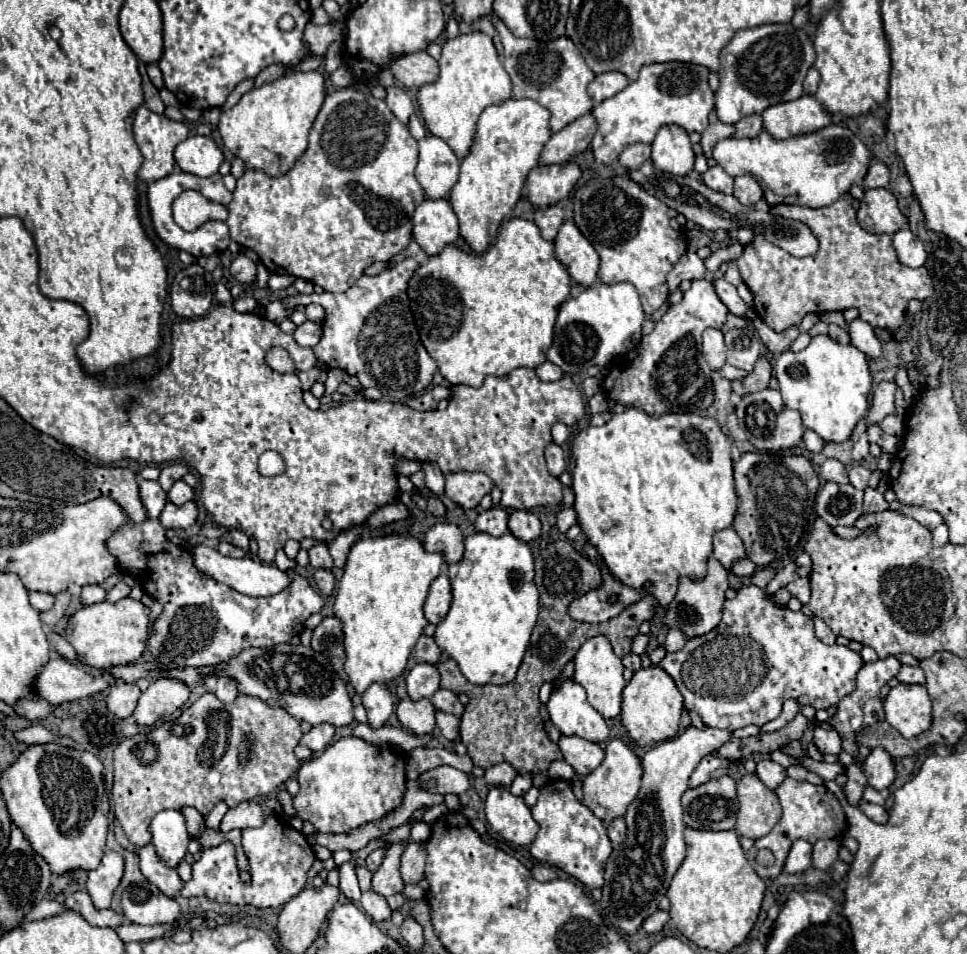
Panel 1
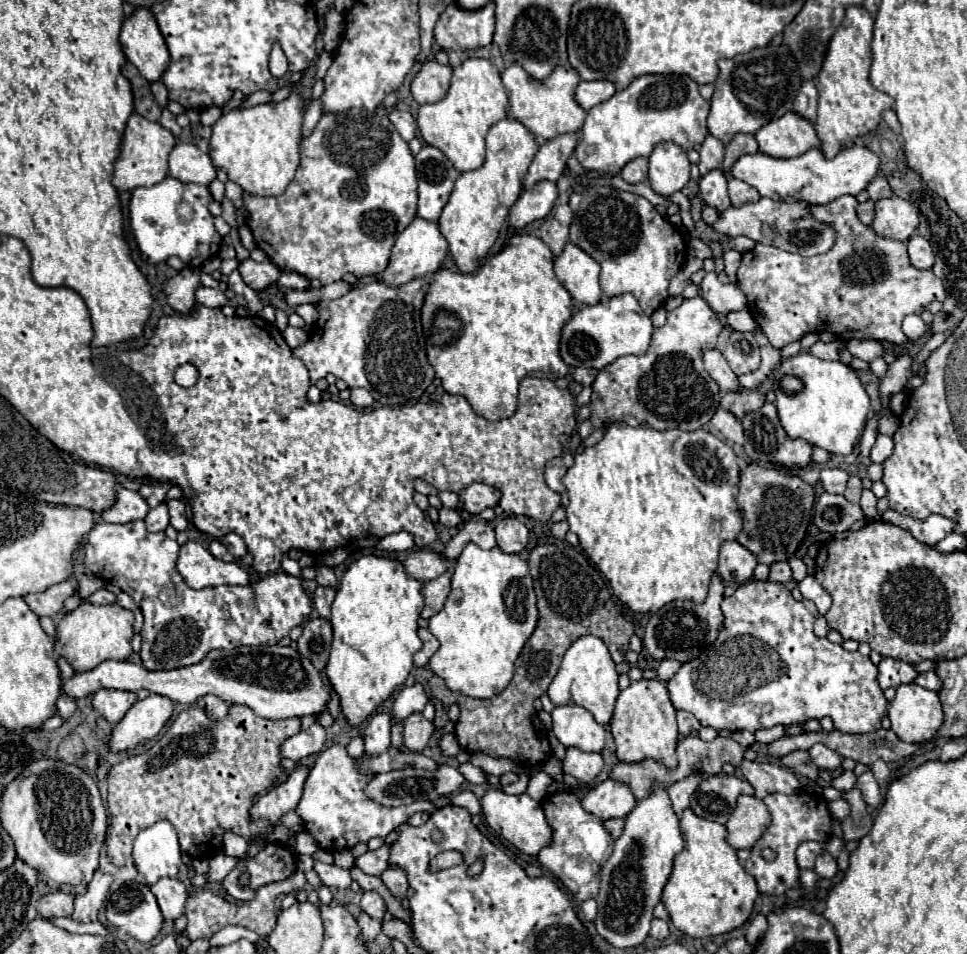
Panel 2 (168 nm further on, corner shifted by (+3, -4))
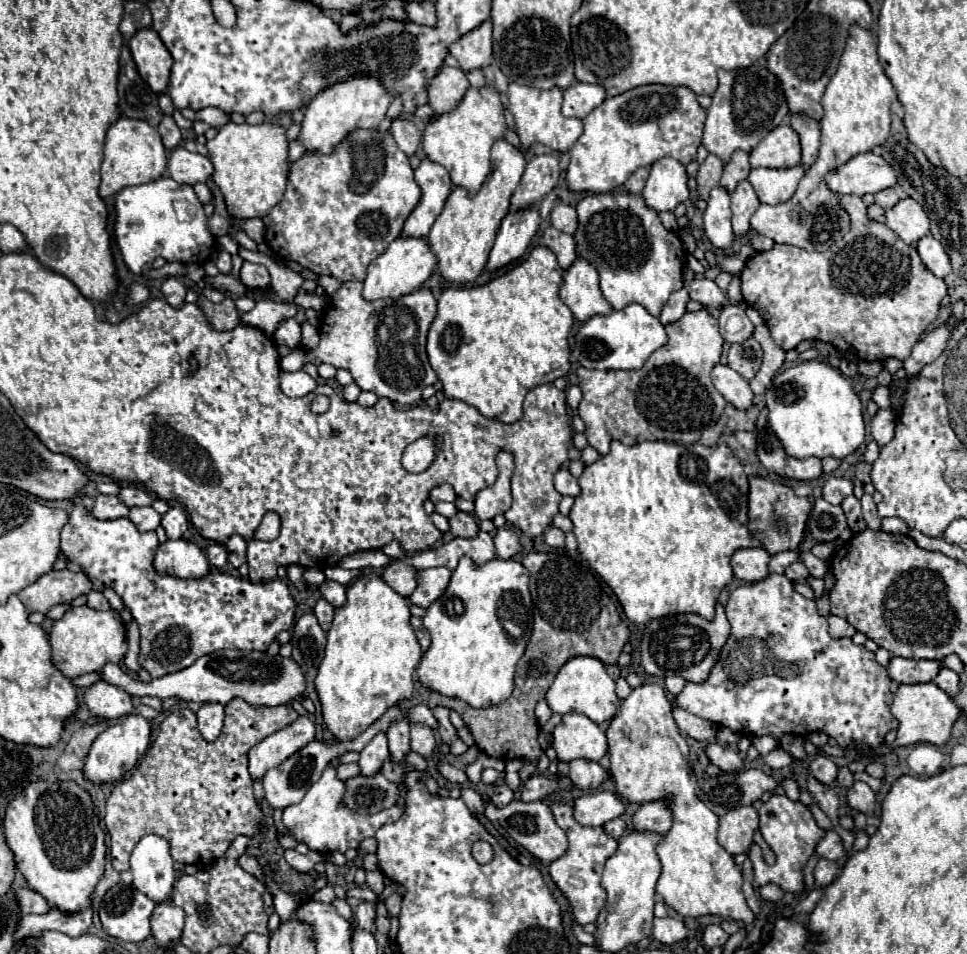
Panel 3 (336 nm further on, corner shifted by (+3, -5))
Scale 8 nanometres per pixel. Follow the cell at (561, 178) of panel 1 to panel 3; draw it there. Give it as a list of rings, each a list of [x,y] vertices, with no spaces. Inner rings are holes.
[[[535,207],[509,213],[495,237],[495,245],[489,253],[487,269],[497,271],[513,261],[517,261],[529,247],[531,239],[539,229],[539,211]]]

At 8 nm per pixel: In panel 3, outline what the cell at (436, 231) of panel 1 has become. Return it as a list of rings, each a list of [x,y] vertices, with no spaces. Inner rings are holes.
[[[399,237],[395,239],[383,255],[379,255],[375,261],[369,263],[367,275],[363,279],[363,299],[375,301],[375,299],[397,299],[401,295],[407,295],[423,285],[423,281],[429,279],[435,267],[435,255],[431,253],[425,239],[413,239],[413,237]]]

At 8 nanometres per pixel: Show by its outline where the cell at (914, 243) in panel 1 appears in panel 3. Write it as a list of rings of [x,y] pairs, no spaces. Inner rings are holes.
[[[925,235],[923,239],[919,239],[917,251],[919,251],[921,261],[925,263],[925,267],[931,273],[935,273],[937,277],[945,277],[945,275],[951,273],[949,255],[947,255],[945,247],[937,239],[933,239],[933,235]]]

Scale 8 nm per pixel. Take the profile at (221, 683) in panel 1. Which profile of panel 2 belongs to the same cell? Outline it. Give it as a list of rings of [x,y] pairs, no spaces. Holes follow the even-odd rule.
[[[207,694],[207,696],[203,698],[203,702],[205,702],[207,714],[209,714],[213,720],[221,720],[221,718],[227,714],[227,710],[229,710],[227,702],[223,702],[221,698],[215,698],[213,694]]]

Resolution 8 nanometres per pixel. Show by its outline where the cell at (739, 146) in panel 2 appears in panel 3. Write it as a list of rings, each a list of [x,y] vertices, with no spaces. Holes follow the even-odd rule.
[[[737,151],[737,153],[731,157],[731,161],[723,167],[721,187],[723,187],[727,193],[735,191],[737,183],[743,181],[743,179],[747,179],[749,171],[751,171],[751,167],[749,167],[749,155],[743,153],[743,151]]]

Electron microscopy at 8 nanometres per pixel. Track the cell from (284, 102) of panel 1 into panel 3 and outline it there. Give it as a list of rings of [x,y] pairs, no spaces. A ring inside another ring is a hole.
[[[227,123],[219,129],[217,137],[207,141],[209,161],[213,163],[211,179],[221,189],[227,213],[235,219],[263,219],[285,193],[287,185],[287,149],[289,141],[285,129],[271,123],[261,125],[235,125]]]

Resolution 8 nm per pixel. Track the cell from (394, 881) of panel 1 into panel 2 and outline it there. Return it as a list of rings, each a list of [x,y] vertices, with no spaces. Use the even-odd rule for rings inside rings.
[[[363,892],[363,898],[361,898],[361,910],[365,910],[371,918],[381,920],[387,908],[385,908],[383,898],[381,898],[377,892]]]

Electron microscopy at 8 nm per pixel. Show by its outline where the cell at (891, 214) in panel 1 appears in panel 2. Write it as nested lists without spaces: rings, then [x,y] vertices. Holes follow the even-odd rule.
[[[891,196],[875,202],[875,218],[871,222],[871,230],[883,238],[891,240],[907,240],[919,224],[917,212],[911,202]]]

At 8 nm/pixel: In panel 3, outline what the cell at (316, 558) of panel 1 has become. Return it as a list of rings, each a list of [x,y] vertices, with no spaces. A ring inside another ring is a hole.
[[[325,581],[321,585],[321,595],[333,605],[333,607],[343,607],[343,603],[347,603],[347,597],[345,597],[345,587],[341,583],[335,583],[335,581]]]

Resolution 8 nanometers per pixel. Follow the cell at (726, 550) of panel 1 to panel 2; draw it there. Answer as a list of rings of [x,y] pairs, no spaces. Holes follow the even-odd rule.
[[[725,542],[719,550],[719,576],[727,584],[743,584],[753,578],[753,568],[757,566],[755,556],[743,548],[739,542]]]

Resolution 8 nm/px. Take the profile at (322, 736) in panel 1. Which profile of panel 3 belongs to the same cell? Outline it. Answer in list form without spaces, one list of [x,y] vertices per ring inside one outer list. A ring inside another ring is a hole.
[[[299,715],[295,723],[291,723],[291,727],[285,727],[283,731],[269,735],[247,753],[251,779],[253,781],[261,779],[267,769],[277,767],[279,763],[283,763],[287,757],[291,757],[295,751],[299,751],[313,739],[315,739],[313,723],[305,715]]]

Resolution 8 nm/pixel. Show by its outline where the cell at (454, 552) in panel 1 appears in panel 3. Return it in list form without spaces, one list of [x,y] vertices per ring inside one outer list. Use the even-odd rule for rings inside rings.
[[[393,561],[389,563],[385,569],[383,569],[383,581],[393,589],[397,591],[399,595],[403,595],[405,599],[415,591],[417,587],[417,579],[415,579],[415,573],[417,569],[403,563],[403,561]]]

